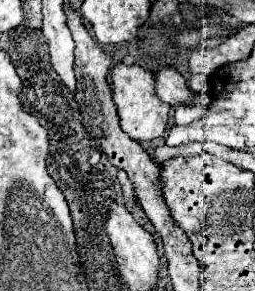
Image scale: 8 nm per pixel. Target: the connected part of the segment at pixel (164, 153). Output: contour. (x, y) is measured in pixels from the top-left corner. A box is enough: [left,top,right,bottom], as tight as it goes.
[154,146,180,164]

